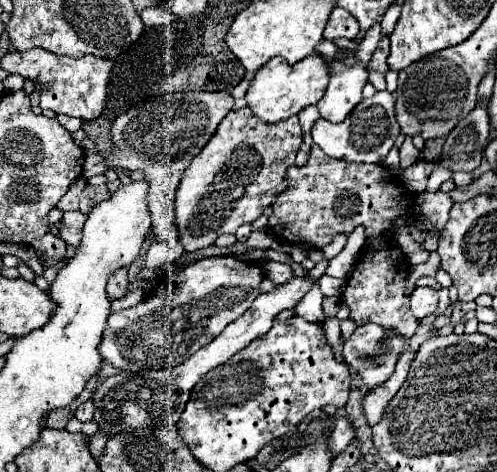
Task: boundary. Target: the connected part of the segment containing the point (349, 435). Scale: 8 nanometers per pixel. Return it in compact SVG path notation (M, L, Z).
M340 417L334 425L334 431L332 431L332 449L334 453L342 453L350 441L354 439L354 427L352 427L352 419L348 417Z

